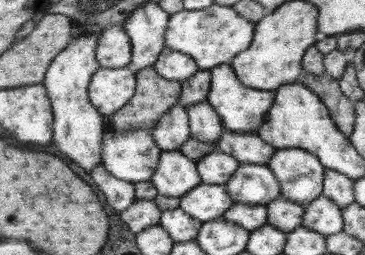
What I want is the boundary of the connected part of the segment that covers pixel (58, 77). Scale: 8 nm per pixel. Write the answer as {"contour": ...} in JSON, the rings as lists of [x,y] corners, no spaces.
{"contour":[[[98,32],[76,33],[67,45],[68,49],[64,48],[64,53],[52,62],[52,69],[47,69],[48,81],[42,80],[42,84],[47,88],[48,98],[51,99],[54,145],[86,171],[102,164],[102,113],[90,103],[88,96],[90,80],[101,68],[95,58],[98,42]]]}

